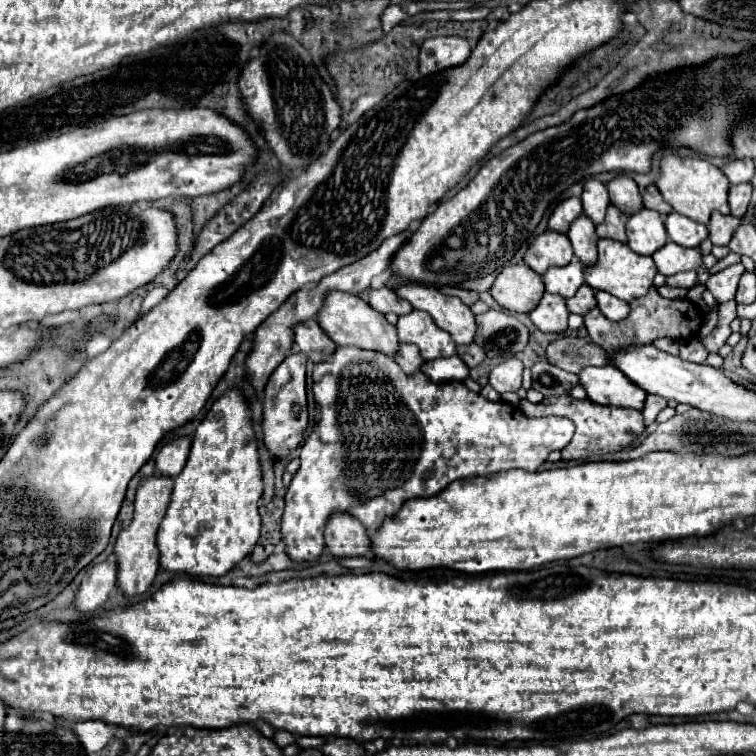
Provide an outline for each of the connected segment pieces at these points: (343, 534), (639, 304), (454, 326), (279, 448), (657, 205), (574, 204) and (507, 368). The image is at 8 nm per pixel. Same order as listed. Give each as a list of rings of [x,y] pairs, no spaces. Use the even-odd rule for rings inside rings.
[[[339,512],[333,514],[325,528],[325,544],[327,552],[331,552],[337,558],[355,558],[355,556],[367,556],[371,554],[371,538],[353,516]]]
[[[651,286],[649,292],[641,298],[633,300],[630,305],[630,315],[620,322],[611,322],[607,320],[599,310],[591,310],[587,316],[585,316],[585,328],[589,332],[589,338],[605,348],[607,352],[619,352],[619,350],[625,350],[625,348],[631,348],[631,346],[647,346],[651,344],[655,338],[671,338],[671,340],[689,340],[691,336],[695,336],[705,320],[703,312],[699,310],[697,304],[689,302],[689,300],[665,300],[659,296],[657,288]]]
[[[409,282],[397,288],[397,294],[405,298],[415,310],[429,312],[435,324],[447,330],[457,346],[471,344],[475,338],[475,316],[461,300],[455,296],[445,296],[435,288]]]
[[[291,354],[287,356],[277,370],[271,374],[267,386],[265,386],[265,398],[263,398],[263,442],[273,456],[273,460],[281,460],[283,456],[293,454],[299,444],[303,442],[305,428],[309,424],[307,414],[307,390],[305,390],[305,362],[307,358],[303,354]]]
[[[647,186],[645,192],[643,192],[643,204],[645,208],[651,208],[651,210],[657,210],[661,216],[667,216],[673,212],[673,208],[663,200],[661,192],[657,186]]]
[[[567,198],[553,210],[553,214],[549,218],[549,228],[555,232],[561,232],[561,234],[567,234],[573,220],[579,218],[581,214],[583,214],[581,198]]]
[[[509,358],[507,362],[495,366],[489,374],[489,384],[499,392],[517,392],[521,388],[521,376],[523,376],[523,362],[517,358]]]

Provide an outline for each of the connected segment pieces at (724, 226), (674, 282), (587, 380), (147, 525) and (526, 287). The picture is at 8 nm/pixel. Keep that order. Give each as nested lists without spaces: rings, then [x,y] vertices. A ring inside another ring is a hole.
[[[713,212],[711,222],[707,226],[709,228],[709,240],[715,246],[727,246],[739,224],[741,224],[741,220],[735,216],[723,216],[721,212]]]
[[[681,272],[675,276],[667,278],[667,286],[677,286],[677,288],[693,288],[697,284],[697,274],[693,272]]]
[[[615,366],[589,368],[579,374],[579,382],[585,386],[589,400],[597,404],[637,408],[643,410],[645,390],[635,386],[621,370]]]
[[[149,476],[147,480],[143,480],[139,484],[137,496],[135,496],[133,522],[125,530],[121,530],[121,534],[117,536],[117,542],[113,546],[113,554],[117,560],[117,588],[121,594],[125,594],[129,598],[141,596],[151,586],[151,582],[159,570],[155,534],[167,512],[169,502],[171,502],[171,488],[173,488],[173,480],[165,478],[165,476]]]
[[[505,266],[491,286],[491,296],[505,310],[529,314],[543,296],[543,278],[523,266]]]

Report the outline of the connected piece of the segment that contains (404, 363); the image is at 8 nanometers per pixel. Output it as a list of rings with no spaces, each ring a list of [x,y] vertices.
[[[401,344],[399,352],[395,354],[395,362],[401,366],[401,370],[403,370],[405,374],[415,374],[417,370],[421,370],[421,366],[423,366],[425,360],[421,358],[417,346]]]

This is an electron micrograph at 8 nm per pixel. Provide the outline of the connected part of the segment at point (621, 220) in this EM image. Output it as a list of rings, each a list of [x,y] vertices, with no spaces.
[[[609,206],[605,222],[601,222],[597,226],[597,236],[599,238],[611,238],[611,240],[617,240],[617,242],[625,244],[627,242],[625,224],[627,224],[627,216],[621,214],[615,206]]]

